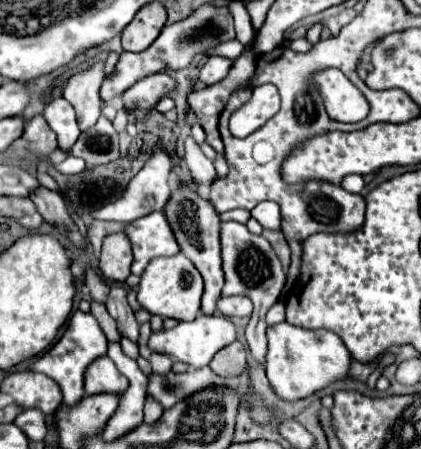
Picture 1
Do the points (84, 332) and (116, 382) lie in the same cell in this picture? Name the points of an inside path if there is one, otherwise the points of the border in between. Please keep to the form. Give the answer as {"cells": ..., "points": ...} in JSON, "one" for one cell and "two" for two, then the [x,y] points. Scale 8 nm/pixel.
{"cells":"two","points":[[85,395],[84,376],[86,375],[88,366],[90,366],[90,364],[93,364],[94,360],[100,359],[102,356],[107,355]]}

